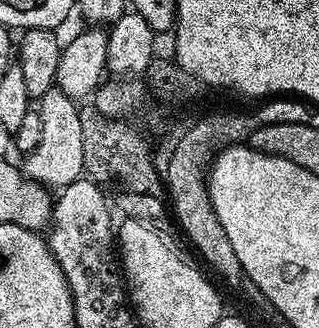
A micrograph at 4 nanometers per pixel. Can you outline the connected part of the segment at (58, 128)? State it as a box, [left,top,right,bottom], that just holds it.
[23,87,87,191]

